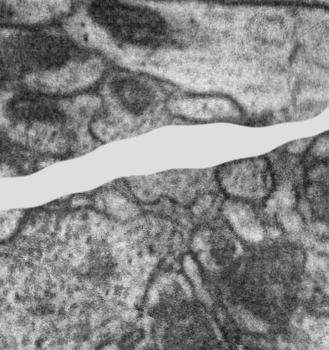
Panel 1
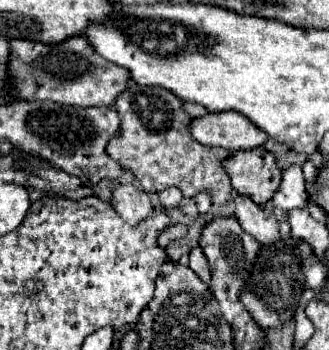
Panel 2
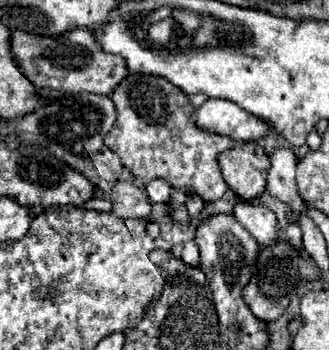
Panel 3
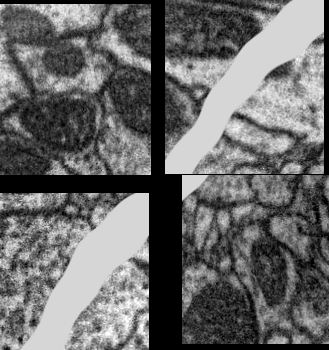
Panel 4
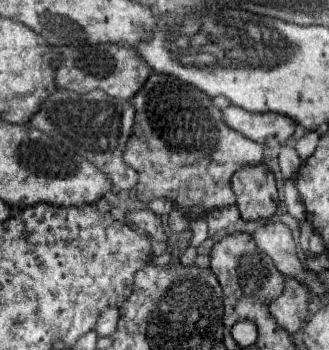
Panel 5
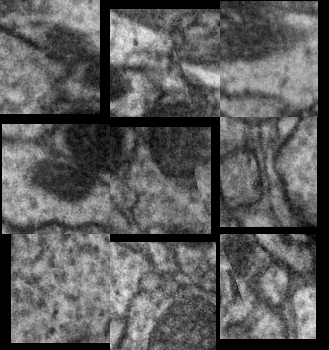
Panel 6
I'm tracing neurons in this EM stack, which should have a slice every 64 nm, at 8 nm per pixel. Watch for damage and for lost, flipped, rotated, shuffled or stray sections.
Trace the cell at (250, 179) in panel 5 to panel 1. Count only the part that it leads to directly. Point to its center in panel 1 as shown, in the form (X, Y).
(246, 176)

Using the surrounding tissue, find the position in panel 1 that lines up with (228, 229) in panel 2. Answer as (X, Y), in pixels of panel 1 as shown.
(221, 236)

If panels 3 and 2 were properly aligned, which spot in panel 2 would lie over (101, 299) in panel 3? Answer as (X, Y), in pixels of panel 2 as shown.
(93, 290)

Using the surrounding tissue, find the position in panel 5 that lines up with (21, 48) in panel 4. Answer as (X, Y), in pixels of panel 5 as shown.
(41, 49)

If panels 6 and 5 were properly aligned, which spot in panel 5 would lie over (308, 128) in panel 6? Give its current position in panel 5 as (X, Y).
(327, 149)

